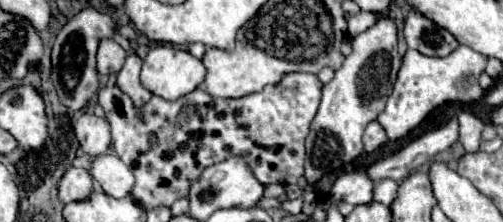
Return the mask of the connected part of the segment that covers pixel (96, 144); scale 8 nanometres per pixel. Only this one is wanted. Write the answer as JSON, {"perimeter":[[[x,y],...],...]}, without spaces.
{"perimeter":[[[83,113],[75,123],[75,137],[81,149],[91,155],[105,155],[111,147],[111,129],[107,119],[95,117],[91,113]]]}

